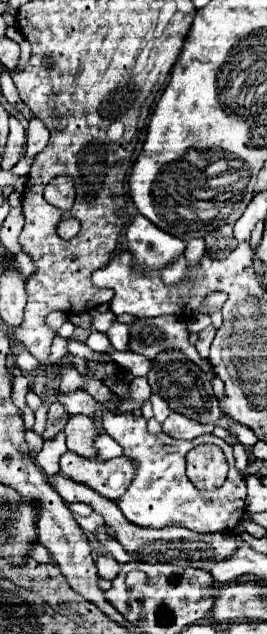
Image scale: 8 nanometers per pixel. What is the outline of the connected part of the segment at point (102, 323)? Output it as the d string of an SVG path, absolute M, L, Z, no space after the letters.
M92 309L90 317L92 317L92 329L102 331L102 333L106 333L110 329L110 323L114 323L114 315L110 311L100 313L98 309Z

